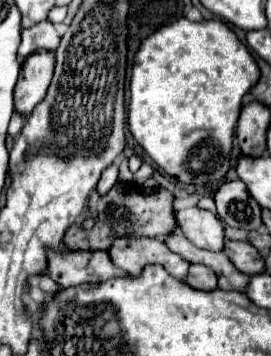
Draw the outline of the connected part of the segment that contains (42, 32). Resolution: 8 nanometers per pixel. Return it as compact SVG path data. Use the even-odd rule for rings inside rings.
M44 19L42 23L36 23L36 25L28 27L28 29L22 29L18 59L24 61L28 55L32 55L38 49L54 51L58 47L58 43L60 43L60 37L58 37L54 25L48 19Z

